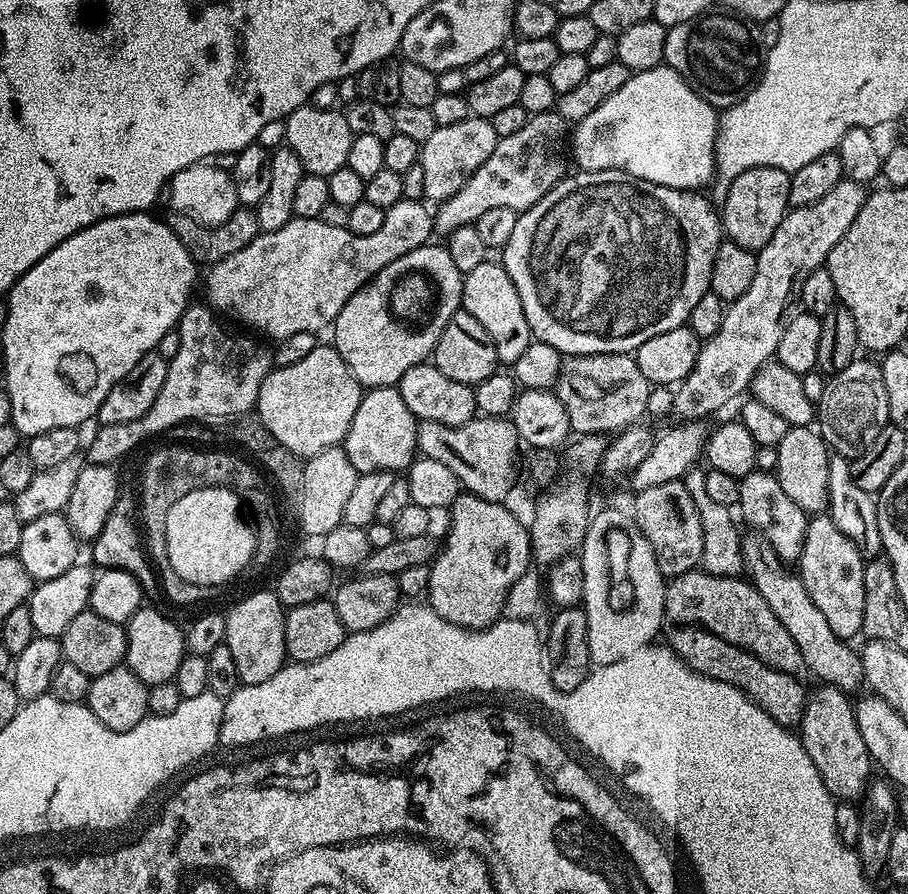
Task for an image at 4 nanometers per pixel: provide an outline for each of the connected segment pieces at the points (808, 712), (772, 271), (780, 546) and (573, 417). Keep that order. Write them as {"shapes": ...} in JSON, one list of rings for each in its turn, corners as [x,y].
{"shapes":[[[[820,686],[817,692],[815,689],[804,707],[798,735],[806,754],[810,754],[814,766],[818,766],[826,790],[837,801],[859,801],[873,779],[874,765],[866,750],[866,742],[862,742],[862,730],[858,730],[856,710],[849,693],[831,686]]],[[[843,179],[838,182],[838,186],[834,186],[834,190],[818,198],[818,202],[801,208],[789,207],[782,222],[778,222],[778,230],[774,230],[774,238],[770,238],[770,242],[766,242],[766,246],[756,253],[754,282],[750,282],[750,290],[746,290],[742,298],[731,301],[725,307],[722,326],[718,326],[718,334],[701,343],[698,362],[694,362],[694,370],[690,370],[690,374],[675,389],[674,412],[681,421],[703,421],[703,416],[726,407],[731,400],[739,401],[751,389],[752,380],[758,374],[758,370],[775,357],[778,342],[782,339],[782,330],[786,330],[786,326],[797,311],[802,282],[806,282],[809,274],[827,261],[830,250],[834,250],[834,246],[842,242],[842,234],[850,230],[850,225],[854,222],[854,218],[858,218],[858,210],[862,210],[869,194],[869,189],[865,185]]],[[[751,472],[741,478],[740,502],[738,516],[741,521],[749,524],[751,531],[757,536],[763,536],[770,547],[778,554],[778,558],[785,562],[799,561],[804,545],[804,535],[808,525],[809,513],[797,506],[786,490],[782,490],[782,482],[778,482],[775,472]]],[[[622,352],[567,357],[554,385],[554,393],[566,408],[571,431],[580,436],[615,434],[639,425],[647,413],[649,389],[635,355]]]]}

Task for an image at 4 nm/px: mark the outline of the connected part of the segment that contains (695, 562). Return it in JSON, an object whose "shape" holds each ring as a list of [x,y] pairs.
{"shape":[[[683,480],[641,488],[635,495],[636,501],[633,502],[631,511],[638,530],[646,542],[650,542],[650,550],[654,550],[654,558],[661,574],[665,578],[671,578],[699,569],[703,542],[702,520]]]}

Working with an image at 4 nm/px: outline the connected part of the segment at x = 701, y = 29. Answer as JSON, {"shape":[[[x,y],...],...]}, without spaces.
{"shape":[[[709,10],[691,22],[668,29],[664,64],[683,78],[711,108],[733,108],[762,75],[765,49],[760,43],[758,28],[751,20],[745,20],[737,12]]]}

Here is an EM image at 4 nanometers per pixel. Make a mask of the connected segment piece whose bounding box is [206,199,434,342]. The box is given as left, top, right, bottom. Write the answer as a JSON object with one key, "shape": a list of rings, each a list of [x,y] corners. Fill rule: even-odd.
{"shape":[[[402,199],[394,202],[394,206],[384,209],[381,228],[376,233],[365,236],[354,234],[342,226],[330,226],[330,222],[319,218],[294,218],[286,222],[282,230],[261,232],[254,238],[254,242],[250,242],[250,246],[242,246],[242,250],[237,250],[235,254],[230,254],[217,264],[211,265],[207,269],[206,300],[217,313],[225,317],[233,316],[237,320],[233,320],[237,325],[264,338],[273,336],[273,341],[276,342],[303,332],[320,334],[324,327],[325,331],[335,322],[342,306],[346,306],[346,302],[350,302],[353,294],[366,281],[374,278],[374,274],[378,274],[382,266],[390,266],[394,258],[402,258],[402,254],[418,250],[429,243],[433,236],[434,216],[423,199]]]}

